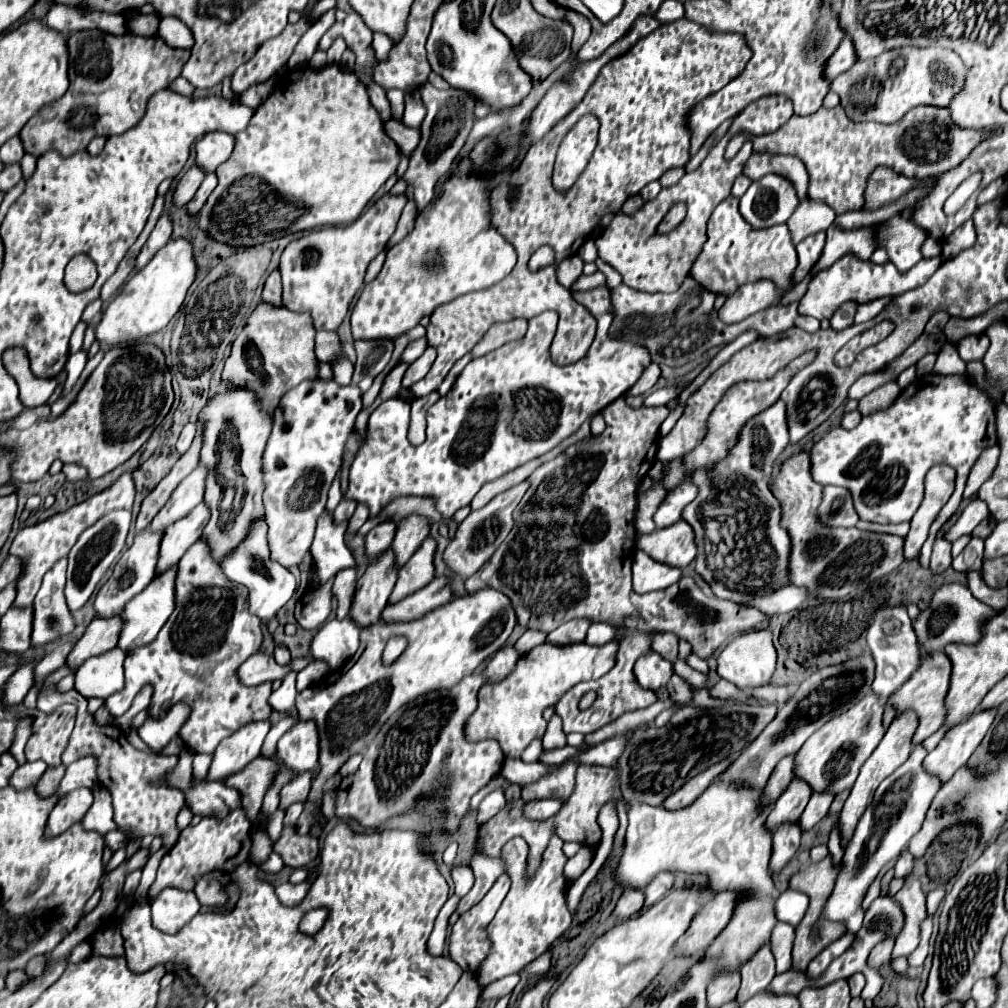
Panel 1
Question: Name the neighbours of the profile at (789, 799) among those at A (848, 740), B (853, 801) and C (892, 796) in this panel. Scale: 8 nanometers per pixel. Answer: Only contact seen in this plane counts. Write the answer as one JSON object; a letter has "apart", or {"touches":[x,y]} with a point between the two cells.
{"A":{"touches":[806,782]},"B":"apart","C":"apart"}

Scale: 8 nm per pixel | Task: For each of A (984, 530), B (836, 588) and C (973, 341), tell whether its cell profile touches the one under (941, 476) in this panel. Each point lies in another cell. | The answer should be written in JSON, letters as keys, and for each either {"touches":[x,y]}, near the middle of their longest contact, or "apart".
{"A":"apart","B":{"touches":[902,550]},"C":"apart"}

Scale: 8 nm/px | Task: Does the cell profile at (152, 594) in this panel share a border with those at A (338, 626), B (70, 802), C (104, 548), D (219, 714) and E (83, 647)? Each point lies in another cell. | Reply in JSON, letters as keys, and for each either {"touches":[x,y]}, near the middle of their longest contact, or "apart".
{"A":"apart","B":"apart","C":"apart","D":{"touches":[168,617]},"E":{"touches":[121,630]}}

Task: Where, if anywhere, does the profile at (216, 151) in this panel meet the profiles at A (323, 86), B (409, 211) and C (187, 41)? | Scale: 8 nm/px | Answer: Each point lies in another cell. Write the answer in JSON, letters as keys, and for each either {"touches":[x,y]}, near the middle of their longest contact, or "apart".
{"A":{"touches":[230,153]},"B":"apart","C":"apart"}

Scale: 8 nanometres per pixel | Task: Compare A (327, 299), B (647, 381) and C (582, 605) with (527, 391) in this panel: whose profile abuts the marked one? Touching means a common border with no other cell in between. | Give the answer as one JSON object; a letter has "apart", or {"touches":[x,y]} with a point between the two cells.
{"A":"apart","B":{"touches":[638,378]},"C":{"touches":[610,403]}}

